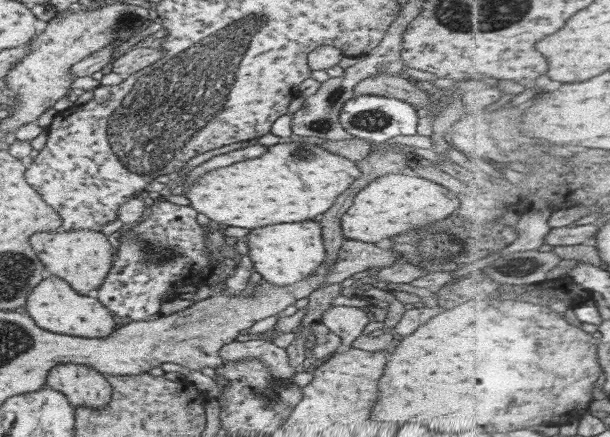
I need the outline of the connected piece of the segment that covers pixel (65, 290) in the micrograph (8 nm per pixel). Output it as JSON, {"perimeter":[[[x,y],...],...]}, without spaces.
{"perimeter":[[[52,275],[41,280],[31,294],[27,294],[26,304],[21,308],[33,323],[43,330],[81,338],[105,338],[118,327],[118,319],[104,308],[95,295],[77,294],[69,285]]]}

